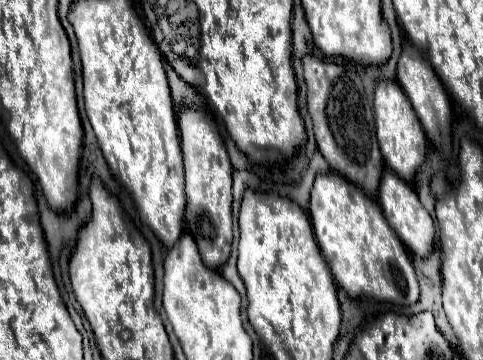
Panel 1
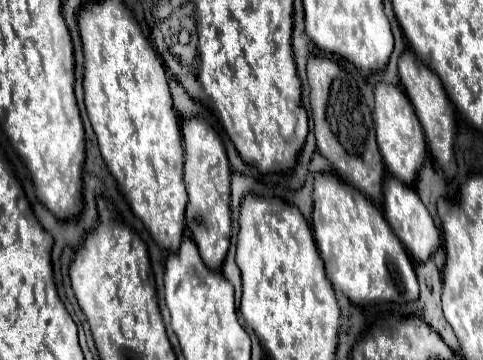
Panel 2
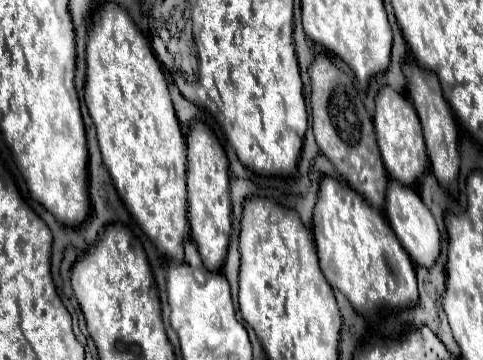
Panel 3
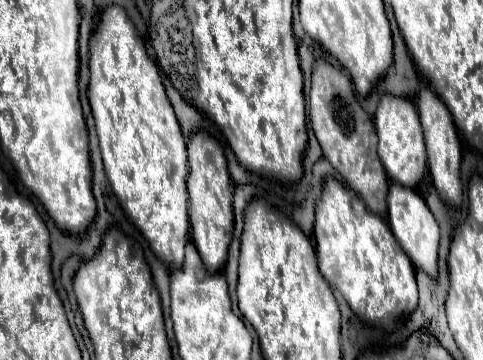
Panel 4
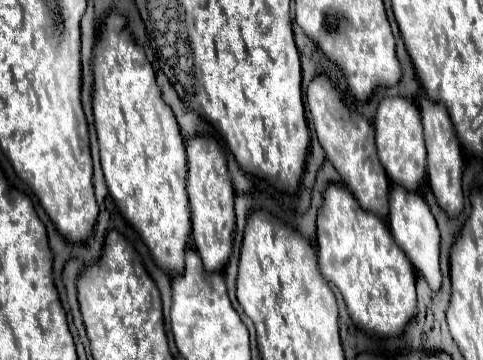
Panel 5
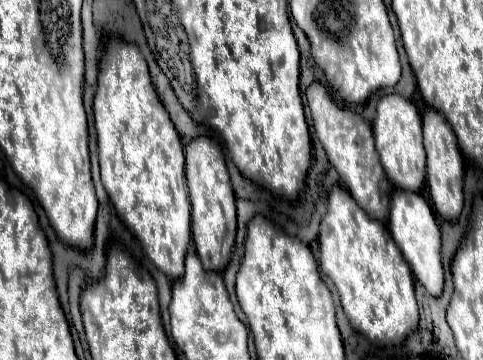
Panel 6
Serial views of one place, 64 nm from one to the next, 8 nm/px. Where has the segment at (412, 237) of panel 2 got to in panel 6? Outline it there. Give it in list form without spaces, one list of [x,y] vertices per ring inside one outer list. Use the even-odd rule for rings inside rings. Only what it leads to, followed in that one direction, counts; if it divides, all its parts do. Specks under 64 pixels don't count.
[[[396,190],[392,196],[390,208],[390,234],[400,248],[402,256],[410,264],[416,280],[426,288],[426,292],[434,298],[442,294],[444,288],[444,270],[442,270],[442,244],[440,244],[440,228],[430,204],[416,192]]]

